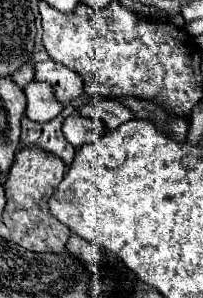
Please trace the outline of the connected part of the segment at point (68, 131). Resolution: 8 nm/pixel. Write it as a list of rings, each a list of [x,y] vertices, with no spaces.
[[[72,114],[64,120],[62,132],[72,146],[82,146],[88,142],[96,142],[106,134],[106,126],[102,120],[86,118],[82,114]]]

